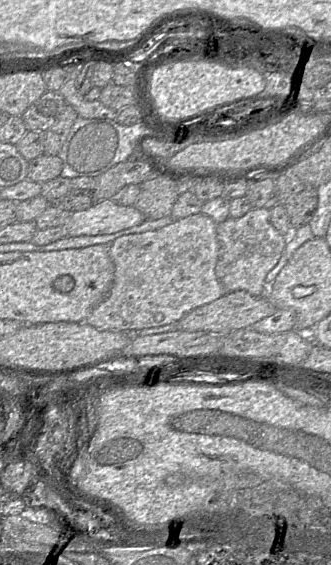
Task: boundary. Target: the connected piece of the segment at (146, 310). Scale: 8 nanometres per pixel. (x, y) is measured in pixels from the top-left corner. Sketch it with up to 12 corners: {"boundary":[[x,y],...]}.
{"boundary":[[202,213],[109,245],[114,282],[85,319],[178,323],[225,294]]}

